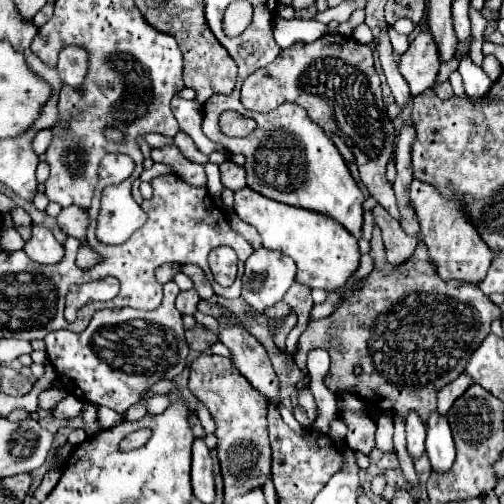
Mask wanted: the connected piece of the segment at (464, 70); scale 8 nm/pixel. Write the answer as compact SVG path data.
M468 56L460 60L458 72L462 74L464 80L464 90L470 98L484 98L492 86L492 80L484 74L480 66L476 66Z

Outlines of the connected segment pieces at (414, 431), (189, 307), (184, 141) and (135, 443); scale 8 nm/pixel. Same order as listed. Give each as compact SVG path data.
M408 414L406 418L406 440L408 440L408 454L412 460L418 460L426 452L426 428L418 414Z
M194 288L188 290L188 292L180 292L178 298L176 298L176 308L178 308L180 314L190 314L192 316L196 312L198 300L200 300L200 296L198 296L198 292Z
M182 130L174 136L174 144L180 148L180 152L182 152L182 156L184 158L188 158L190 162L198 162L198 164L206 164L208 162L208 158L194 146L194 142L192 142L192 138L188 138Z
M148 428L136 430L136 432L128 434L128 436L120 442L120 450L132 450L132 448L138 448L138 446L142 446L148 438L150 438L150 430L148 430Z

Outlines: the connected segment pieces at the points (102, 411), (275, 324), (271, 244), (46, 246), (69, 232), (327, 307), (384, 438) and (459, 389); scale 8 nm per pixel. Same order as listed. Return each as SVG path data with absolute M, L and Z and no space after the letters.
M98 406L96 416L98 416L98 424L100 424L100 428L110 428L110 426L120 424L120 422L124 420L124 416L120 416L120 414L116 414L114 410L104 408L104 406Z
M290 312L290 314L282 316L282 318L268 318L268 330L272 334L274 344L280 350L284 350L284 340L286 340L288 332L294 328L294 324L296 324L296 314L294 312Z
M248 186L234 192L234 212L258 230L262 244L266 248L280 250L296 262L296 282L300 284L306 284L310 288L336 290L344 286L348 276L358 268L358 240L350 236L350 232L344 230L344 226L340 226L334 218L326 214L282 204L266 196L262 198L262 194L256 194L256 190Z
M32 224L32 236L30 240L24 244L24 252L40 264L52 264L62 260L64 248L62 244L54 238L54 234L42 226L42 224Z
M78 206L62 208L62 212L58 214L56 222L60 224L60 228L64 230L66 236L74 236L78 240L86 240L86 232L88 232L88 224L90 224L88 210L78 208Z
M326 300L324 304L316 304L310 312L310 320L318 320L318 318L328 316L334 310L334 306L336 306L336 300Z
M382 414L378 418L378 430L376 430L376 448L382 450L384 454L390 454L394 450L392 446L392 422Z
M460 374L454 382L450 382L446 388L442 388L438 392L438 412L440 414L446 414L450 410L450 406L454 404L454 400L472 384L474 380L468 376L468 374Z

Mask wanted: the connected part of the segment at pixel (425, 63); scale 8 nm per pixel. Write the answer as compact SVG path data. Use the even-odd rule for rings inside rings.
M418 32L418 36L410 42L410 48L400 58L400 74L408 82L412 96L432 88L438 68L440 58L432 34Z

